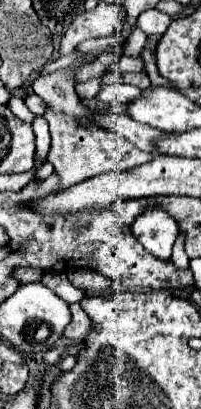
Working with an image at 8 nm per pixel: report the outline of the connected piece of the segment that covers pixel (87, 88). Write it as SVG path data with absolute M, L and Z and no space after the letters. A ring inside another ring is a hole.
M93 78L93 80L89 80L89 82L83 82L83 84L77 84L77 94L81 96L81 98L93 98L97 92L99 92L99 80L101 78Z

